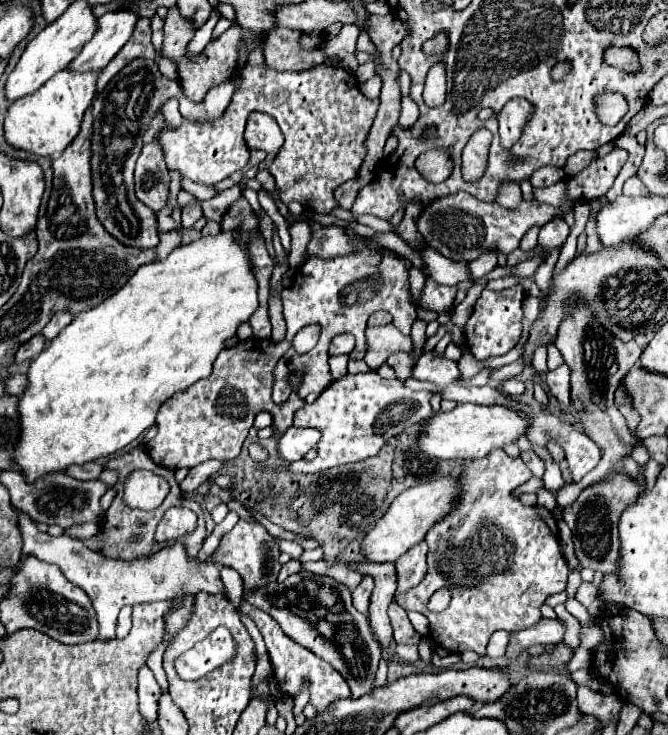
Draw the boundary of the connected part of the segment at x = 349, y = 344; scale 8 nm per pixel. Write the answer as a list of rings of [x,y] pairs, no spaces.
[[[348,334],[334,336],[332,342],[330,342],[330,356],[336,356],[336,354],[350,354],[352,348],[354,348],[354,336],[348,336]]]

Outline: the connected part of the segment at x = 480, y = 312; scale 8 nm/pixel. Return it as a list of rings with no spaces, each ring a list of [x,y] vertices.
[[[512,286],[502,292],[486,290],[478,298],[472,316],[466,322],[466,344],[476,360],[486,360],[492,356],[502,356],[514,348],[522,332],[522,300],[524,290],[522,286]]]

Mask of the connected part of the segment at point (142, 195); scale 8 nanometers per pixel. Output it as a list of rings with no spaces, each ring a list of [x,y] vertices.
[[[156,140],[142,148],[136,162],[136,198],[154,212],[168,206],[168,166],[164,164],[164,150]]]

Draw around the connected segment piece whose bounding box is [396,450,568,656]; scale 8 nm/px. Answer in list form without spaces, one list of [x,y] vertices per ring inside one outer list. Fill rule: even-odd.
[[[494,450],[494,452],[488,454],[486,458],[472,460],[462,476],[464,476],[464,486],[462,486],[462,496],[460,496],[458,508],[456,508],[450,516],[446,516],[442,522],[434,524],[434,526],[430,528],[430,532],[426,534],[426,544],[430,546],[430,552],[428,552],[428,574],[424,576],[424,580],[422,580],[416,588],[408,590],[404,596],[398,596],[396,600],[398,600],[398,604],[400,604],[402,608],[406,608],[406,610],[418,610],[418,612],[426,614],[426,618],[430,620],[430,636],[432,636],[432,640],[436,642],[436,646],[442,646],[442,648],[446,648],[448,652],[458,652],[458,654],[462,654],[462,652],[466,652],[466,650],[474,650],[474,652],[478,652],[480,656],[484,656],[484,654],[486,654],[488,640],[490,640],[490,636],[492,636],[496,630],[520,632],[520,630],[524,630],[524,628],[534,626],[534,624],[542,618],[540,606],[544,604],[546,596],[548,596],[548,594],[562,592],[562,590],[566,588],[568,564],[564,562],[564,558],[562,558],[562,554],[560,554],[560,546],[558,546],[558,524],[556,524],[552,512],[546,510],[546,508],[542,508],[542,506],[522,506],[520,500],[516,500],[516,498],[510,496],[510,492],[512,492],[516,486],[524,484],[528,478],[532,478],[532,472],[526,468],[526,464],[524,464],[520,458],[510,458],[504,450]],[[442,586],[446,586],[446,588],[452,592],[452,600],[450,600],[448,608],[442,610],[442,612],[428,612],[428,610],[426,610],[428,598],[434,594],[436,588],[442,588]]]

